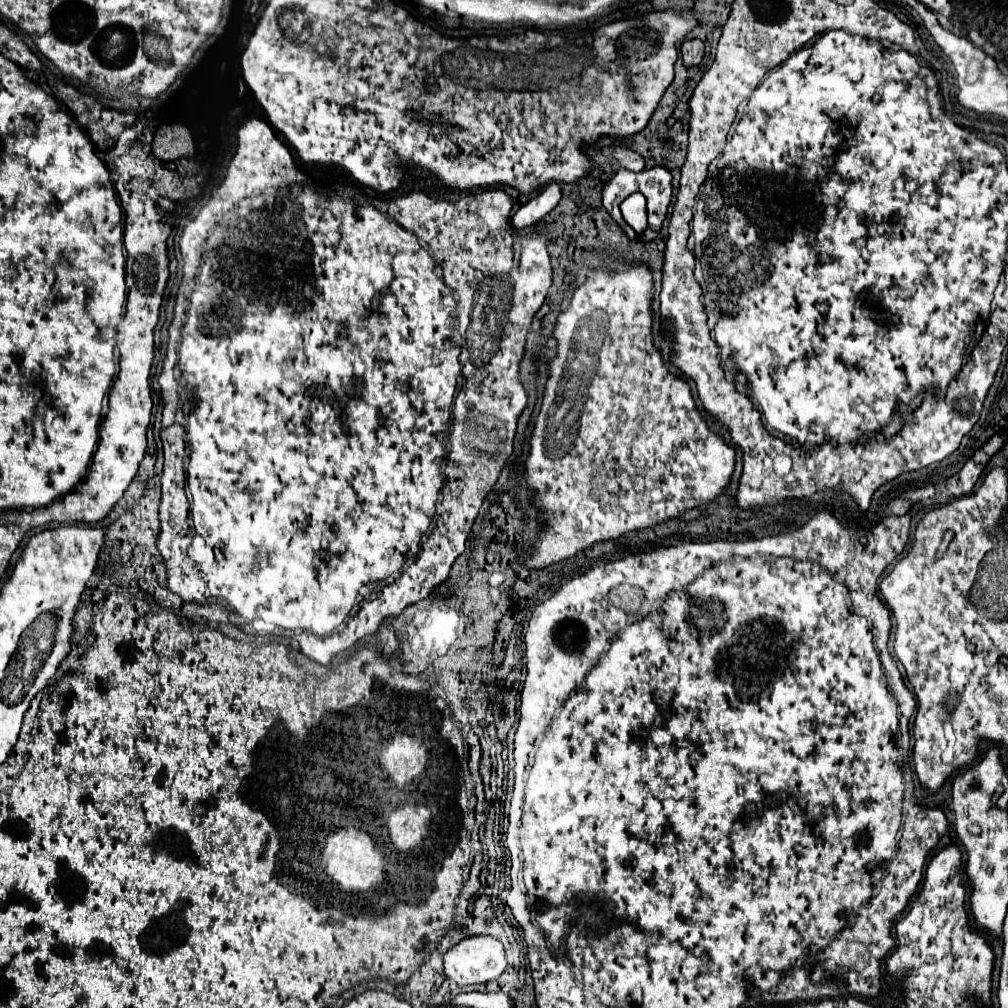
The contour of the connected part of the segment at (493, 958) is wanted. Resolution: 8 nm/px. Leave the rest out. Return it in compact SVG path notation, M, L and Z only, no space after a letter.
M489 935L465 937L443 955L443 973L459 987L493 981L505 969L503 943Z

